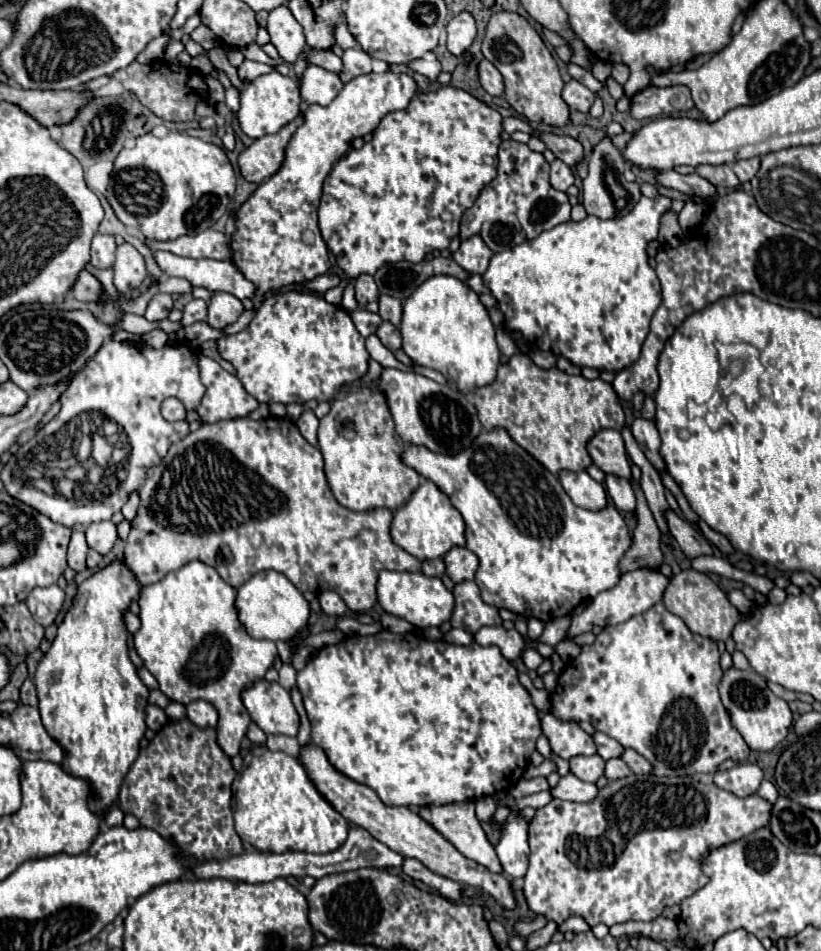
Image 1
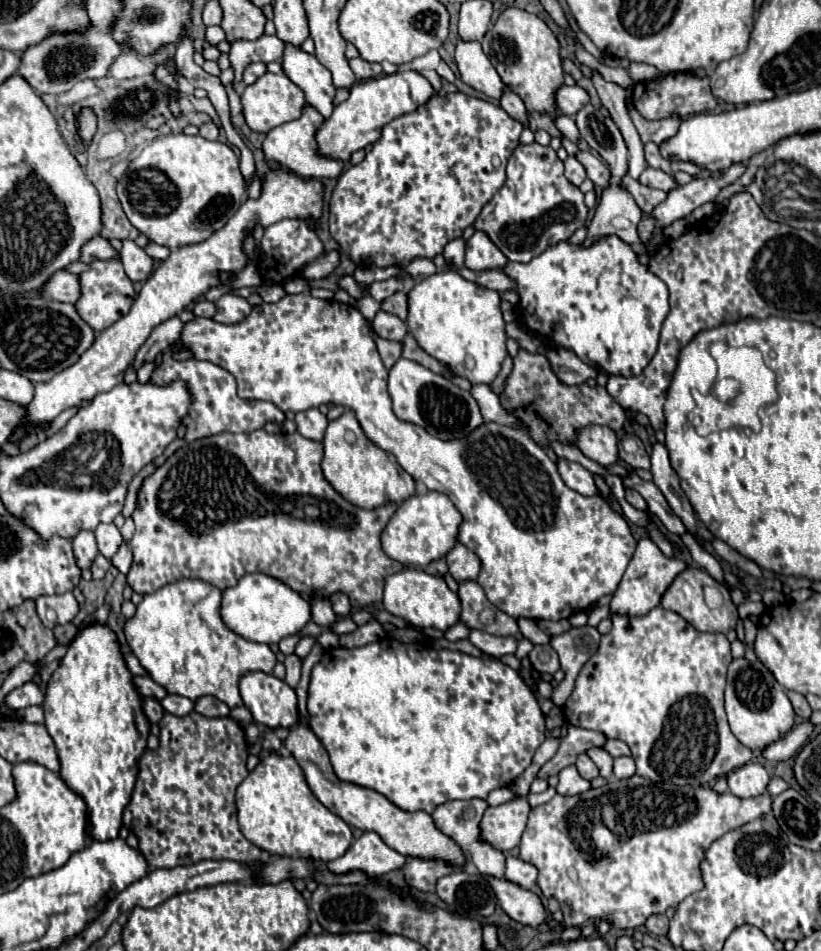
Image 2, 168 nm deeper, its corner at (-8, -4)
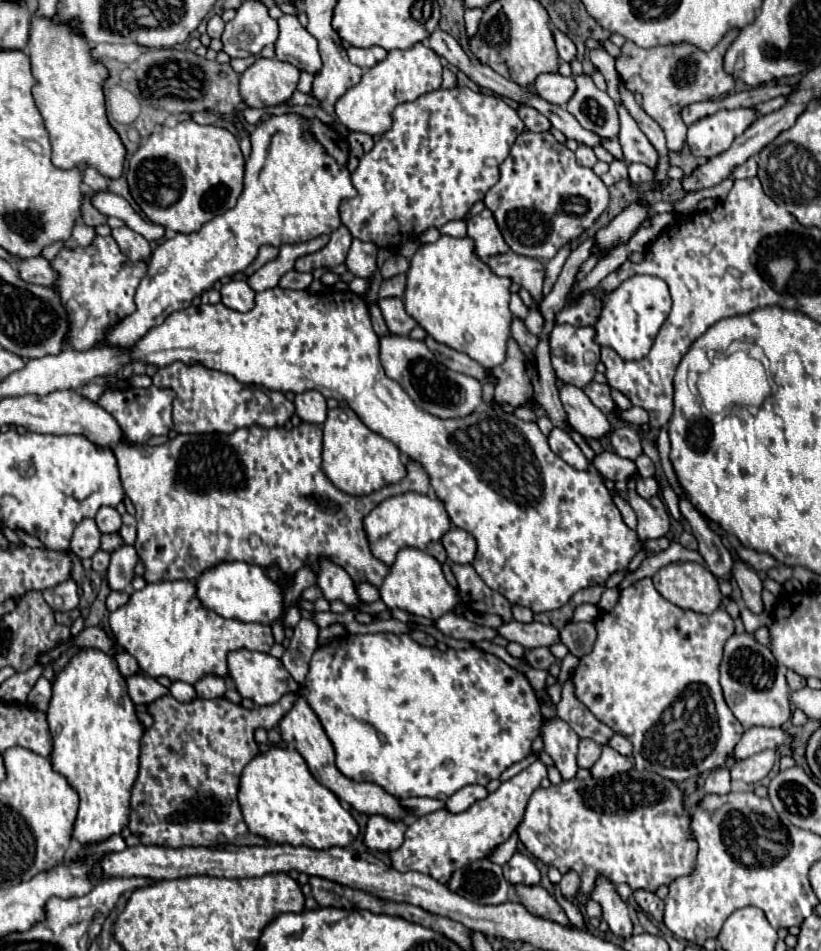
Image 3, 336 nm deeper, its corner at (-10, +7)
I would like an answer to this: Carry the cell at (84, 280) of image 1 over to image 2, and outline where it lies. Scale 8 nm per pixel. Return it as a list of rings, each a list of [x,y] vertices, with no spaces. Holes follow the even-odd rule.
[[[67,270],[55,272],[49,282],[41,290],[43,296],[57,300],[57,302],[71,302],[75,304],[81,298],[81,282],[79,274],[71,274]]]

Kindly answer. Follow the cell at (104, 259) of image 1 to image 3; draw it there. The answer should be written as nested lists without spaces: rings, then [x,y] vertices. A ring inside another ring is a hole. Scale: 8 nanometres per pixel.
[[[75,221],[75,229],[73,229],[73,233],[71,233],[71,239],[67,239],[65,245],[71,247],[71,249],[73,249],[73,247],[87,247],[87,245],[93,241],[93,237],[95,237],[93,227],[85,225],[83,221]]]

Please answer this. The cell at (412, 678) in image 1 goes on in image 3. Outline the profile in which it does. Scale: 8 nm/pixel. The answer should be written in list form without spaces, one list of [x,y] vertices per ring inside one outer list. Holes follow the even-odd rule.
[[[375,633],[375,635],[345,635],[339,637],[327,645],[321,645],[309,663],[309,673],[305,677],[305,683],[301,685],[301,695],[307,699],[311,709],[317,713],[327,737],[331,739],[337,755],[337,769],[345,773],[353,781],[369,781],[379,787],[383,787],[389,795],[397,799],[405,797],[433,797],[433,799],[447,799],[457,789],[479,783],[487,785],[491,779],[499,779],[499,775],[511,767],[513,763],[525,759],[531,751],[531,743],[539,733],[541,727],[541,707],[539,701],[525,679],[525,675],[507,663],[503,663],[499,657],[479,651],[479,649],[465,649],[465,651],[439,651],[437,647],[421,647],[415,643],[409,635],[391,635],[391,633]]]

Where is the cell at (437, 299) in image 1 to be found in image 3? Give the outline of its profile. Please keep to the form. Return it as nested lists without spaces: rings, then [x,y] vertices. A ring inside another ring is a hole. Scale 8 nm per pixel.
[[[441,235],[435,243],[423,243],[417,253],[411,257],[407,271],[407,289],[405,289],[405,311],[431,335],[435,341],[467,353],[485,369],[493,369],[505,361],[505,347],[509,339],[509,325],[513,315],[509,311],[509,287],[511,279],[495,275],[487,263],[483,263],[477,253],[471,237],[447,237]]]

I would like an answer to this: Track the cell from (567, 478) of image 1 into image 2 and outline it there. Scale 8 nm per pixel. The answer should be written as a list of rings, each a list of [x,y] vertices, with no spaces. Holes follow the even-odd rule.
[[[559,460],[559,474],[563,478],[563,482],[583,494],[583,496],[597,496],[597,484],[593,484],[593,474],[589,470],[585,470],[581,464],[575,464],[575,462],[569,462],[569,460]]]

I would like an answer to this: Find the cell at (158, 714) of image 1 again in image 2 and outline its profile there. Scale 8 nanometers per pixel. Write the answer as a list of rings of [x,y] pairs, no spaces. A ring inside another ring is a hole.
[[[143,698],[143,710],[145,710],[147,718],[149,718],[153,724],[159,724],[159,722],[161,722],[161,716],[165,714],[163,706],[161,706],[157,700],[153,700],[153,698]]]

